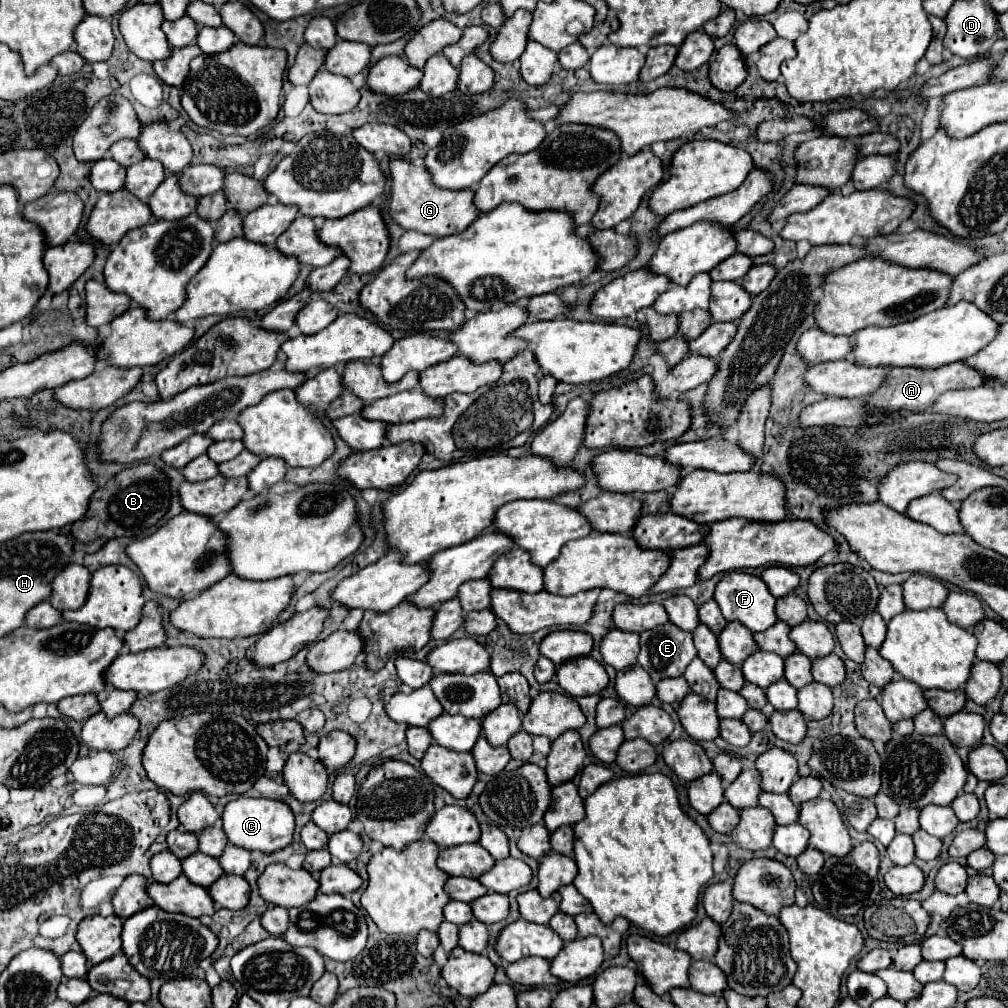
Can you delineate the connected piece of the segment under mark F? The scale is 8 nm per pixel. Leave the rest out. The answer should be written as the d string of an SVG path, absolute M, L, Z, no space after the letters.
M740 571L726 573L720 579L720 583L716 585L714 599L726 621L740 621L750 631L766 631L768 627L772 627L778 621L778 615L774 611L776 599L768 591L766 583L756 575L748 575L748 573L740 573Z

